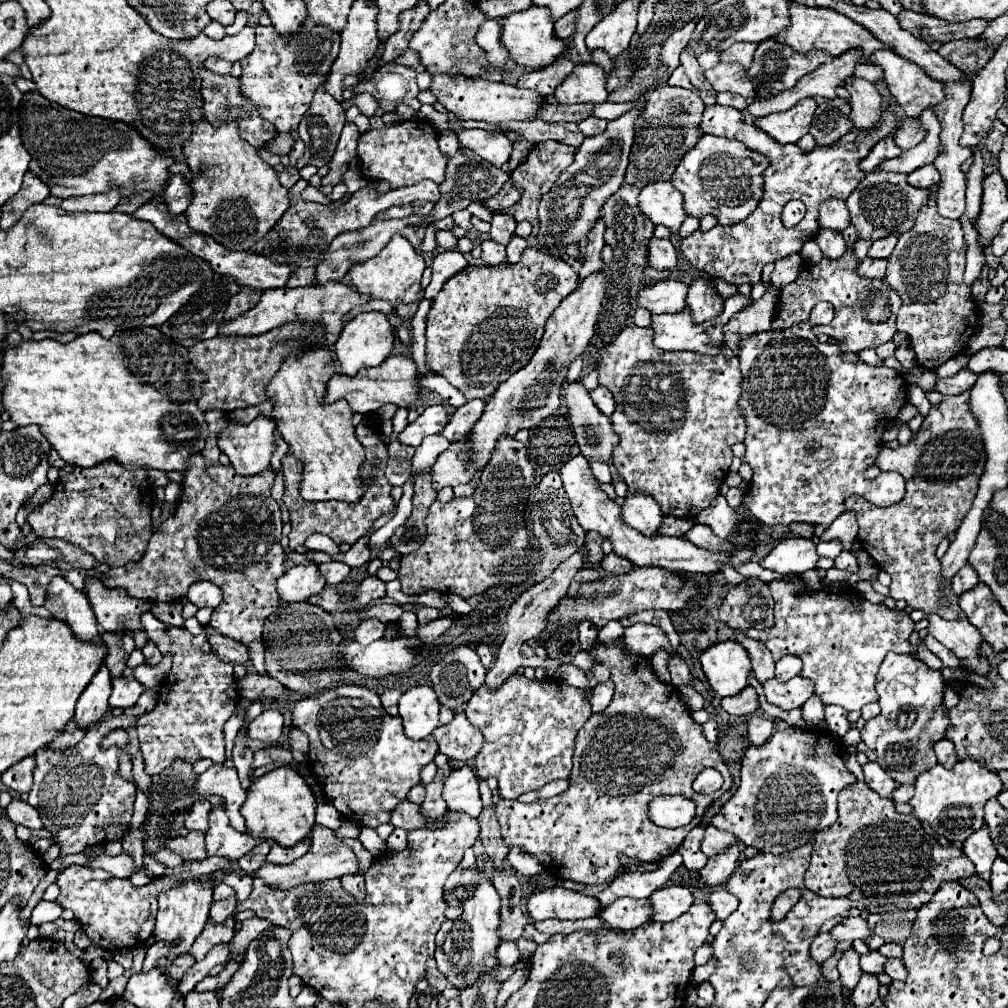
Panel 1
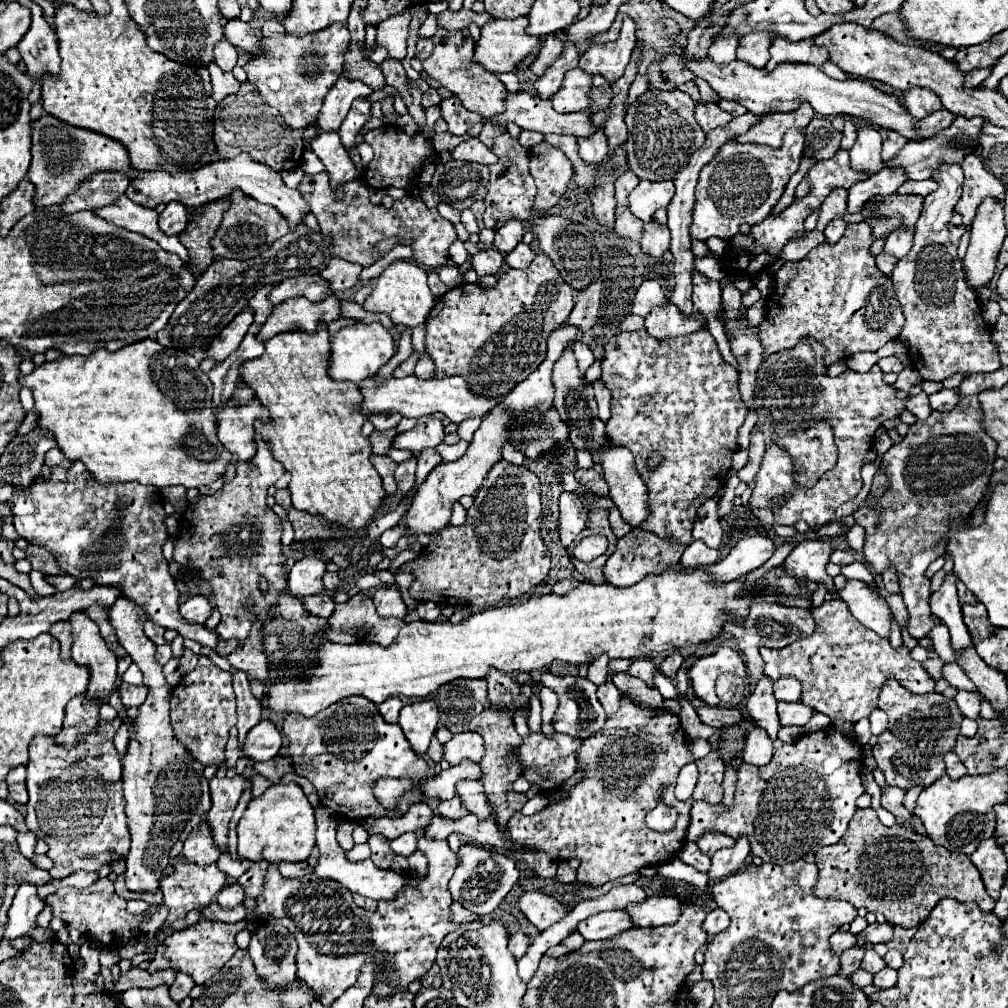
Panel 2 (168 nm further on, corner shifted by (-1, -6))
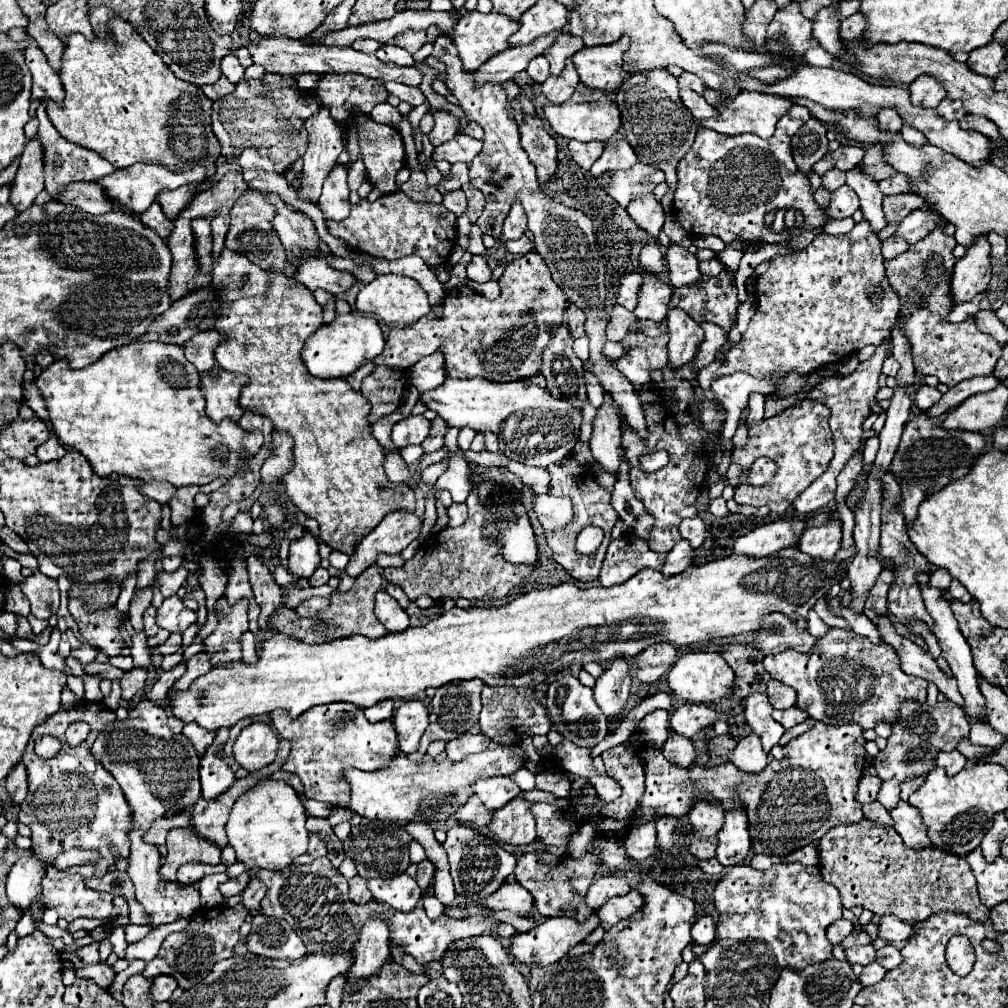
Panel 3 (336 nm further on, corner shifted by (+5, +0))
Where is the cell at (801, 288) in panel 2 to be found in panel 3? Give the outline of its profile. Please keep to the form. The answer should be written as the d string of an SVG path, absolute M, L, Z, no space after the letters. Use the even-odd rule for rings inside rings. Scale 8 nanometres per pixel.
M862 219L846 235L818 233L802 253L776 255L768 271L756 279L756 313L742 339L722 359L700 369L702 389L734 371L766 379L772 371L814 373L836 357L858 353L866 345L882 345L890 339L900 301L884 273L880 239Z

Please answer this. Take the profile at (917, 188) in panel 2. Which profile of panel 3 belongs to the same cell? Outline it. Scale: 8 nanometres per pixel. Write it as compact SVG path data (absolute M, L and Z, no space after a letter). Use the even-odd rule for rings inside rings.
M902 173L890 177L890 179L884 179L878 183L880 185L880 191L884 195L900 195L900 193L908 193L910 191L910 177L904 177Z

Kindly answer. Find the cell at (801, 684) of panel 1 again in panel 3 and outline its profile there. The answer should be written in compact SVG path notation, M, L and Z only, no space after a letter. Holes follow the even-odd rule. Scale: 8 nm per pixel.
M794 705L794 707L790 707L790 709L776 709L776 711L772 713L772 717L774 717L784 729L790 729L790 727L802 723L804 719L808 719L808 713L802 711L802 709L796 709L796 705Z

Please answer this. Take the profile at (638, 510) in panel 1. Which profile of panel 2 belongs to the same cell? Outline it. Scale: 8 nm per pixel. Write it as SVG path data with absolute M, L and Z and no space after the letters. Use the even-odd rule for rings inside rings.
M606 443L604 451L600 451L600 465L610 487L610 497L620 509L624 521L634 529L640 527L648 517L648 491L636 471L634 457L626 447Z

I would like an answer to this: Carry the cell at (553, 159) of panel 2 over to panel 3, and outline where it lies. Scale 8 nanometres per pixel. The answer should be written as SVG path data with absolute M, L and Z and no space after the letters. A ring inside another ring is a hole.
M528 115L524 117L524 123L520 125L520 137L522 137L524 151L528 153L532 165L536 167L538 183L540 185L548 183L558 169L556 141L546 133L538 117L528 117Z

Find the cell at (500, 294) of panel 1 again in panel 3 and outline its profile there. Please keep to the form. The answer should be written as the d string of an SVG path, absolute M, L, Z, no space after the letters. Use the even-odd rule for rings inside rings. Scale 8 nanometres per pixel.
M530 251L530 253L522 255L520 259L514 259L506 265L506 269L500 277L500 295L494 301L476 293L468 285L456 285L454 289L450 289L446 293L446 297L442 301L442 317L428 313L412 325L394 327L386 339L384 351L374 359L374 363L404 371L410 365L414 365L418 359L422 359L434 351L442 351L446 377L460 377L460 379L484 377L488 381L498 381L498 383L526 379L526 377L530 377L530 373L540 371L542 351L552 337L552 329L562 323L564 309L566 309L566 293L552 281L548 265L540 257L540 253Z

